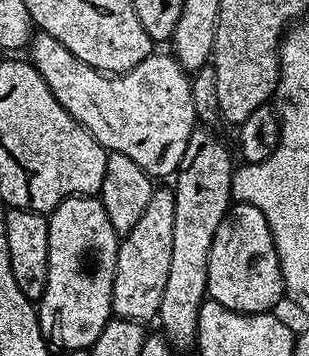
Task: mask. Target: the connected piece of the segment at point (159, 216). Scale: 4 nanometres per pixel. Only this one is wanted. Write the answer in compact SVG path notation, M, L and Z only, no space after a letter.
M156 187L137 226L120 239L111 299L111 311L118 319L148 322L158 317L161 294L165 294L165 282L169 282L169 262L173 258L174 209L174 191L170 187Z

